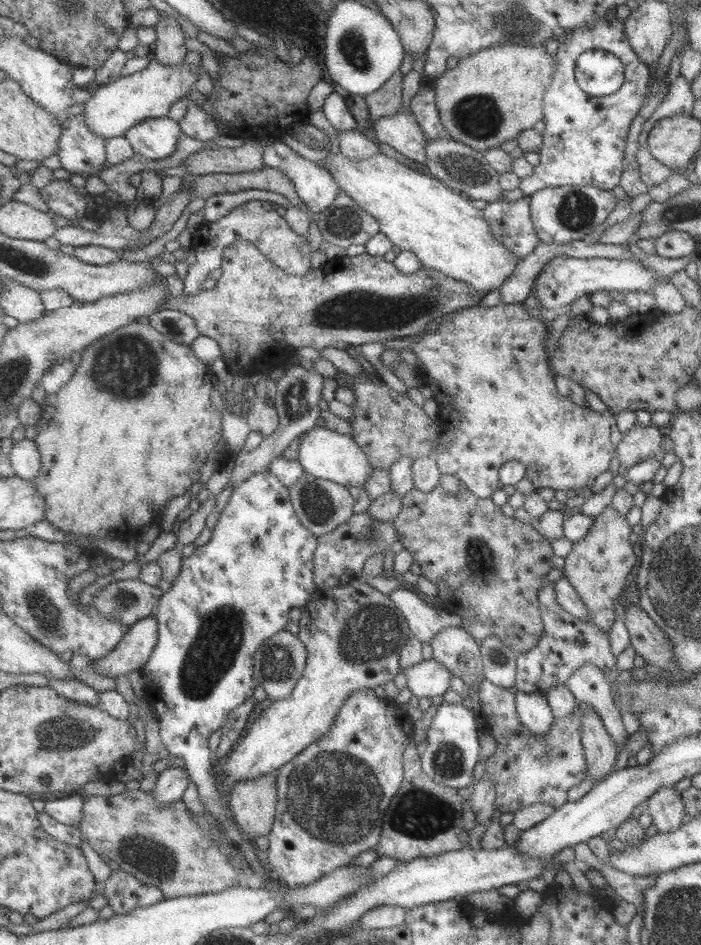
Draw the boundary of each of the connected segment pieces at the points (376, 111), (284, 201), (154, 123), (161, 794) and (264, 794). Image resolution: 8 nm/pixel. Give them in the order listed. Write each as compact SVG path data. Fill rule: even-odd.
M396 72L385 81L375 92L365 96L369 111L369 120L374 122L382 116L391 116L400 111L401 104L401 73Z
M250 188L249 190L240 190L230 193L217 193L205 199L205 204L202 209L206 222L215 222L222 216L225 216L231 209L238 207L240 204L250 200L267 201L276 206L289 206L290 202L285 196L269 190L259 190Z
M148 118L133 125L126 134L137 153L151 160L166 159L177 150L181 138L180 121L173 118Z
M173 765L160 773L153 794L160 805L173 804L183 798L189 783L191 780L185 766Z
M275 772L236 783L228 800L232 819L247 836L266 836L272 828L277 808Z

